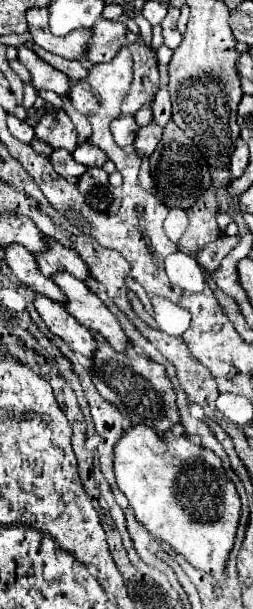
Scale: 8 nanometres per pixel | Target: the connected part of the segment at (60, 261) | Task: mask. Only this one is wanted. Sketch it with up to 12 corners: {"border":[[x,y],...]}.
{"border":[[49,241],[35,257],[45,277],[61,271],[79,281],[91,277],[77,251]]}

